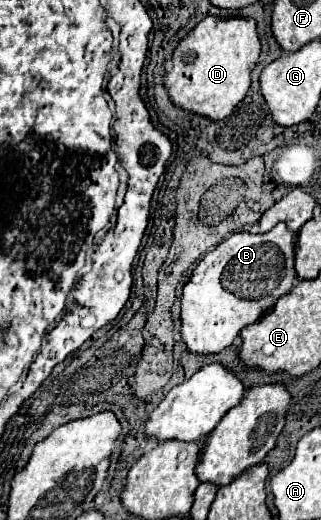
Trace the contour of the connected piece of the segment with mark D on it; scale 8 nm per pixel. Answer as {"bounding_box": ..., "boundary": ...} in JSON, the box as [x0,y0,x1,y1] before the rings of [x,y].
{"bounding_box":[165,18,261,120],"boundary":[[[203,18],[175,48],[173,70],[165,74],[165,86],[175,106],[221,120],[245,98],[251,88],[251,72],[261,54],[257,22],[253,18]]]}

